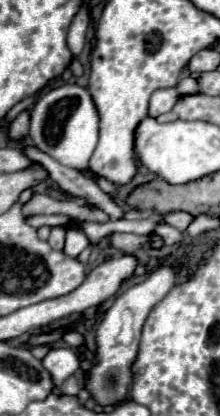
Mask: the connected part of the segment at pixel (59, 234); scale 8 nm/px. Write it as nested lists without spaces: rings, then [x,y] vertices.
[[[54,227],[52,229],[52,233],[50,233],[50,239],[48,239],[48,243],[50,243],[50,247],[52,249],[56,249],[56,251],[62,251],[62,247],[64,247],[64,229],[60,229],[60,227]]]

